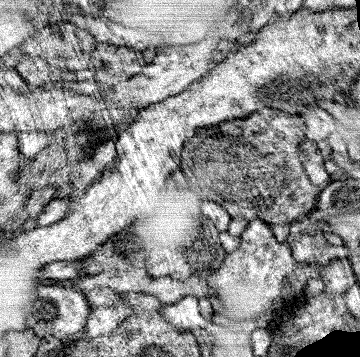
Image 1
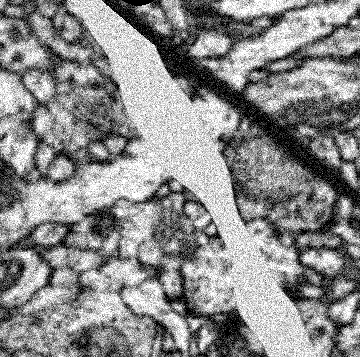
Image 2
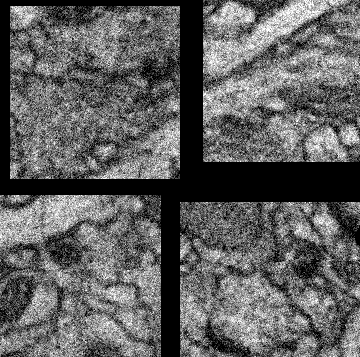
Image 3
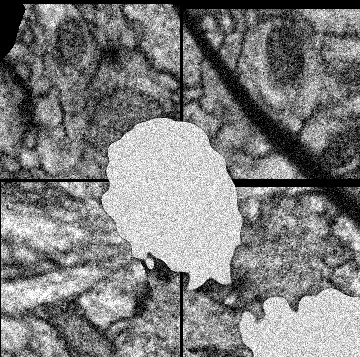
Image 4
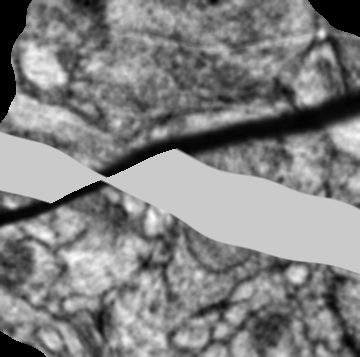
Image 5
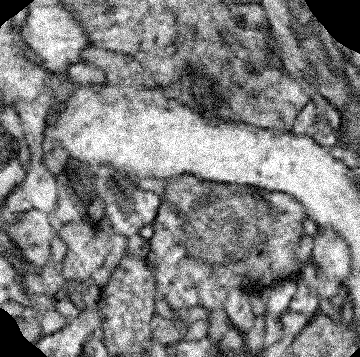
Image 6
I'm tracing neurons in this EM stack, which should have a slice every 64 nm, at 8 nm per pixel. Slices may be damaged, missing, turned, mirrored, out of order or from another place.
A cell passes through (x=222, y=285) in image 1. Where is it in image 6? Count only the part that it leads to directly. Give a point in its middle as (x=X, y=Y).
(x=127, y=305)

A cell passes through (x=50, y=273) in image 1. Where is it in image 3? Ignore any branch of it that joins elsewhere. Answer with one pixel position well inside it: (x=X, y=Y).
(x=17, y=259)

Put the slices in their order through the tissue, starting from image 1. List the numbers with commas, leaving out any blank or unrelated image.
1, 2, 3, 4, 5, 6

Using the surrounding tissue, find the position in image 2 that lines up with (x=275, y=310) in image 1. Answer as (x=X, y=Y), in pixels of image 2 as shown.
(x=225, y=312)

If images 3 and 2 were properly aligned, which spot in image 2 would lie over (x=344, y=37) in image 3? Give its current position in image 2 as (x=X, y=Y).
(x=351, y=55)

